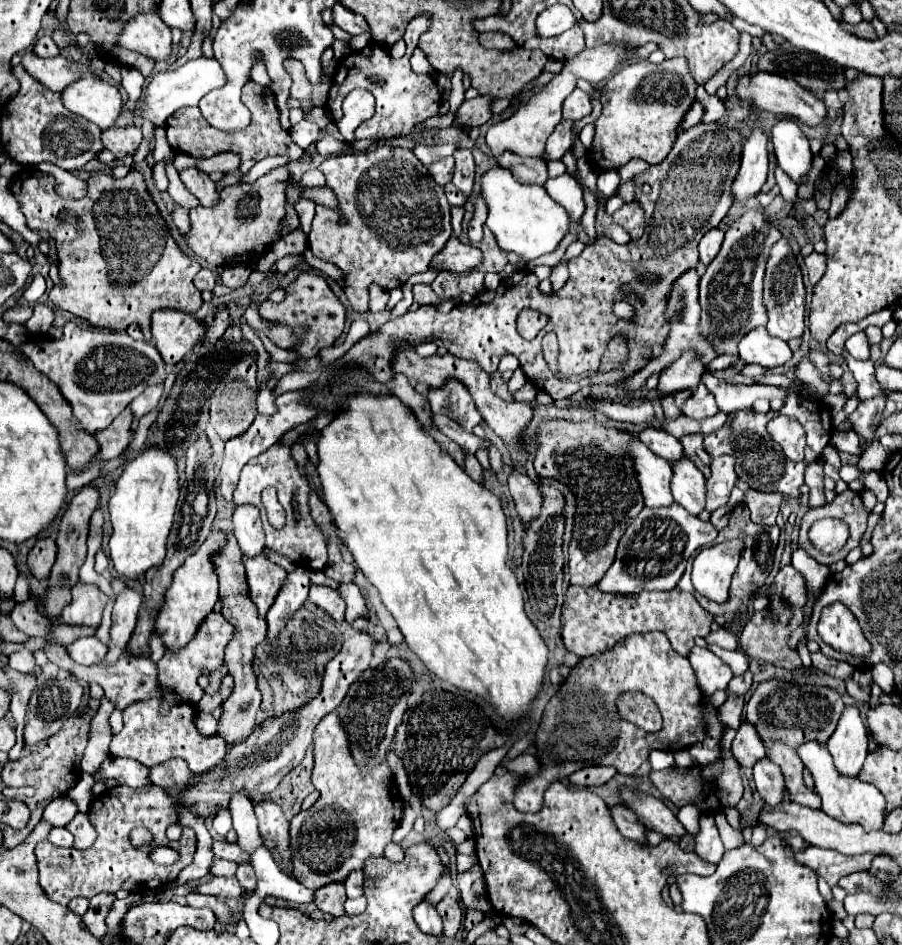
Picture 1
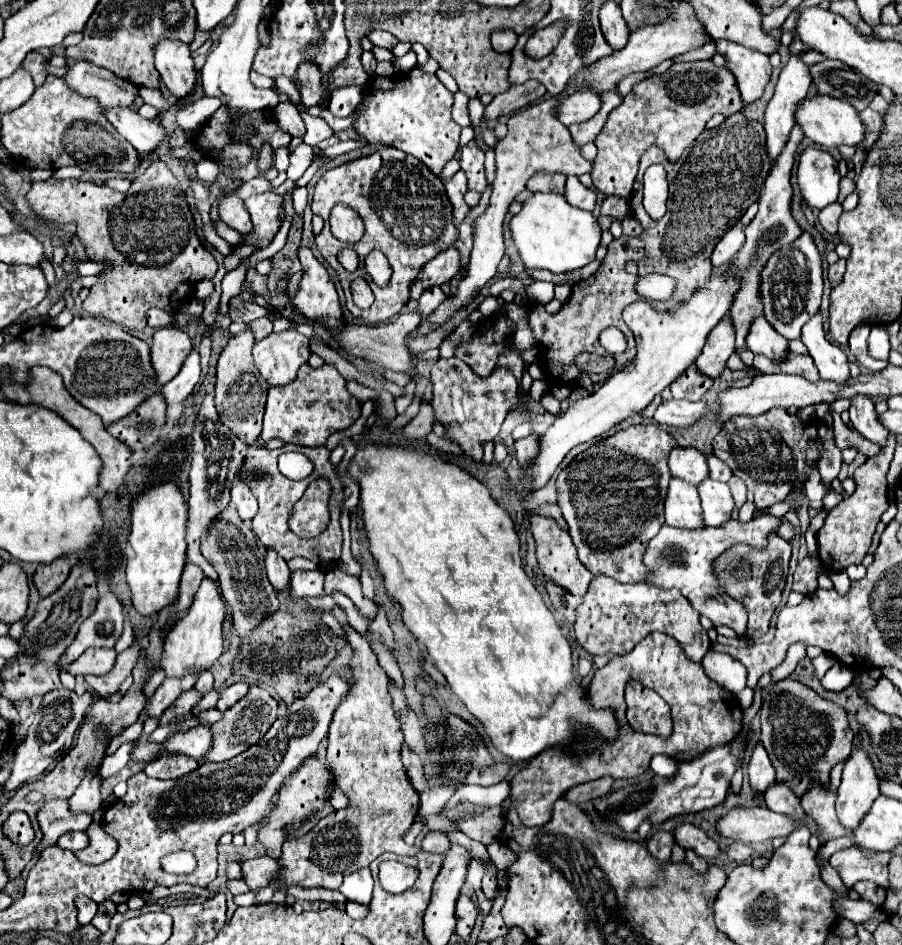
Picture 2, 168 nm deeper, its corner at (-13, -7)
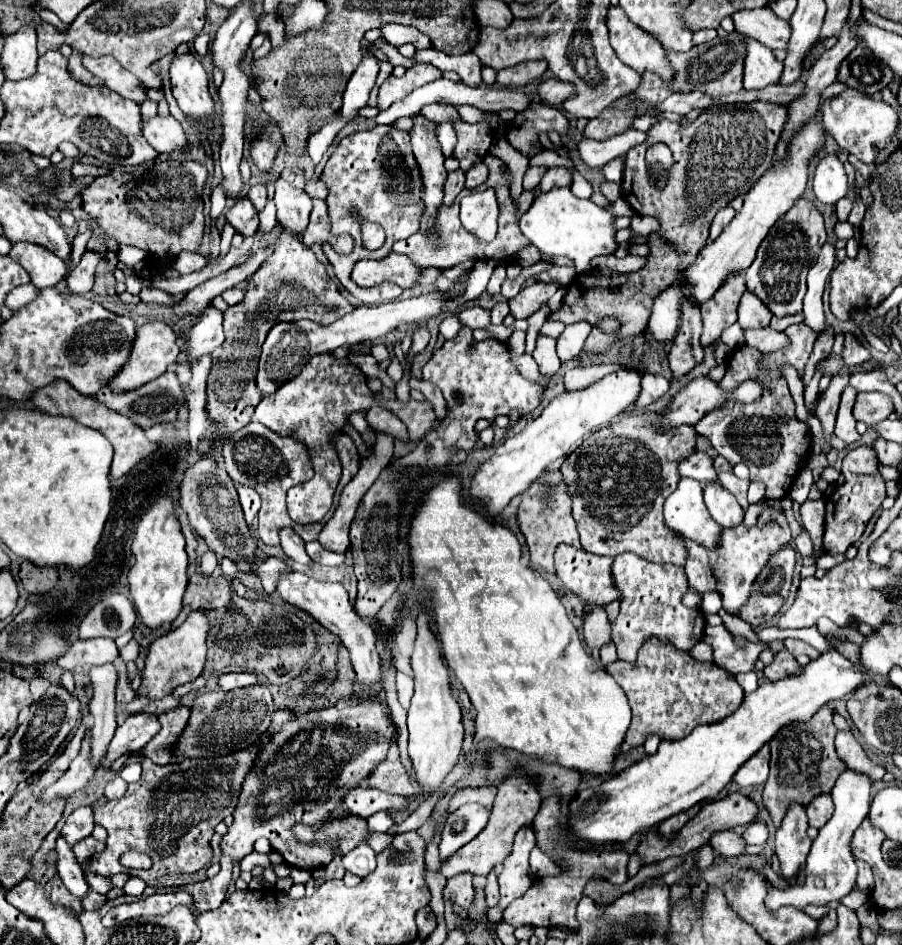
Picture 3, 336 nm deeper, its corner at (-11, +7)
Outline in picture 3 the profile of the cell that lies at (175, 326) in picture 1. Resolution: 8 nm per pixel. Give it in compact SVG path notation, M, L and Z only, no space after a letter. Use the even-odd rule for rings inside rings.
M149 322L137 328L137 338L133 342L133 350L129 354L129 362L125 362L125 366L111 378L109 388L117 390L117 392L125 392L125 390L137 390L139 386L145 386L147 382L151 382L153 378L159 378L169 364L173 364L179 356L179 346L177 346L177 336L175 332L163 324L163 322Z

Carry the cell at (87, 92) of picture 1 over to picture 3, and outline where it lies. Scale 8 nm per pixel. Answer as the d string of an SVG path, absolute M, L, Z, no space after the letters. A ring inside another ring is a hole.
M153 116L149 122L143 122L143 136L161 154L171 154L175 150L183 152L189 150L187 134L173 116L167 118Z

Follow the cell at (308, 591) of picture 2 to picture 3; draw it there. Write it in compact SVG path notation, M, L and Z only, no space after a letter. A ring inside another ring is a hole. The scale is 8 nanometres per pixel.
M289 526L285 530L281 530L281 548L283 548L285 556L291 558L293 562L299 562L299 564L309 564L311 562L311 558L305 552L303 538Z

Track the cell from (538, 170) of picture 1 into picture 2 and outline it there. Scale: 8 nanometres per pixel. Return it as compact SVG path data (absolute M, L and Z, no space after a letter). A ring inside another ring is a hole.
M535 172L531 180L527 180L529 192L555 192L563 194L565 190L565 176L563 174L549 174L549 172Z

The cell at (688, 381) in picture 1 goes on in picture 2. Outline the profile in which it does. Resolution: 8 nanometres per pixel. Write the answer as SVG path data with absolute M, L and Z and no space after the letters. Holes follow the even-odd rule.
M725 316L709 332L707 344L701 352L701 356L695 360L695 366L703 376L715 380L725 370L725 364L733 352L735 352L735 330L733 330L729 316Z

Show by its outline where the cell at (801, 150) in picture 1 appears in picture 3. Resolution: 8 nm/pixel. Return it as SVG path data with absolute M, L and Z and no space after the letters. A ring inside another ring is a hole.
M835 154L825 156L815 168L813 190L819 202L837 204L837 200L845 198L849 192L849 182L843 170L843 164Z

